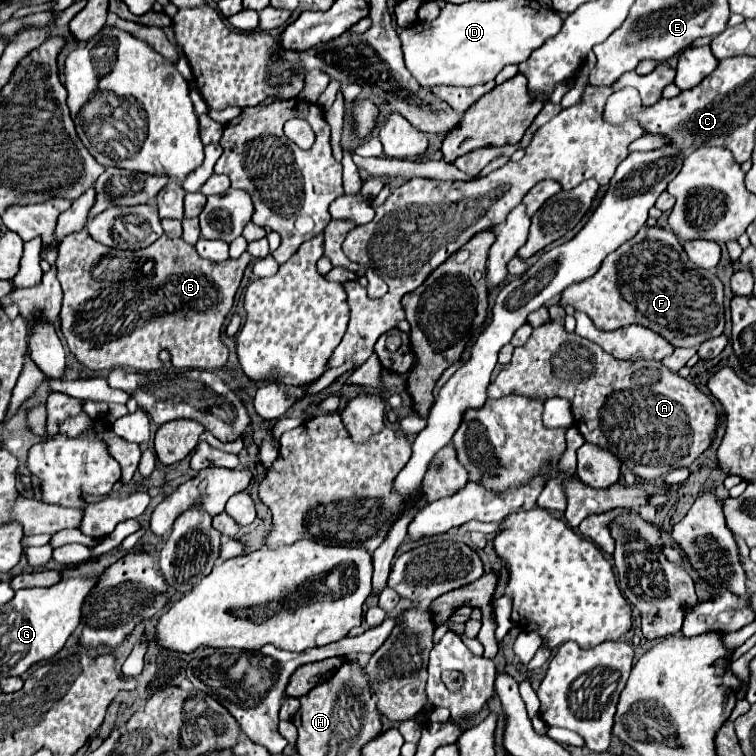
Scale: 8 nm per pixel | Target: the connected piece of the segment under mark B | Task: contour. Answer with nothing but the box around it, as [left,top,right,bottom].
[57,230,251,370]

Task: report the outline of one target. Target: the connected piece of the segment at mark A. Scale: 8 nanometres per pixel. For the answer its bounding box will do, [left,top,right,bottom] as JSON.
[487,320,719,480]

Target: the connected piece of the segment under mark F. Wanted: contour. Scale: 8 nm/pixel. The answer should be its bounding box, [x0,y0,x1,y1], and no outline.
[561,226,725,346]

